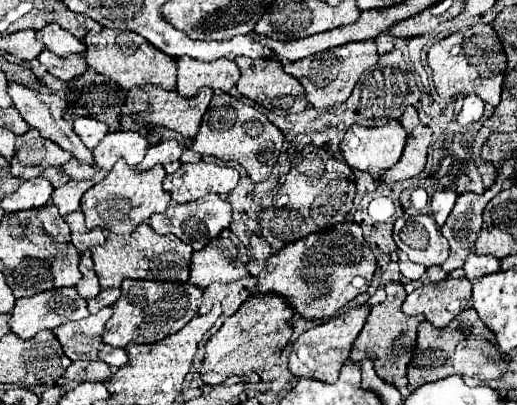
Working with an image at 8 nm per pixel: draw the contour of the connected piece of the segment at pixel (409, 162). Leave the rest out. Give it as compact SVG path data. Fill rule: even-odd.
M409 106L405 110L401 124L407 130L407 144L401 154L401 160L393 168L389 168L381 174L379 180L383 184L393 184L399 180L415 178L423 172L425 162L427 162L427 148L431 142L431 130L419 122L417 110L413 106Z

